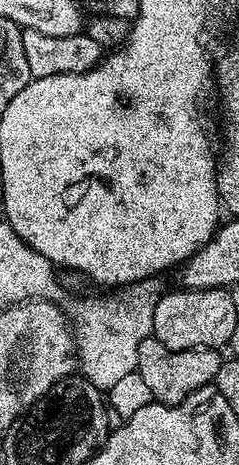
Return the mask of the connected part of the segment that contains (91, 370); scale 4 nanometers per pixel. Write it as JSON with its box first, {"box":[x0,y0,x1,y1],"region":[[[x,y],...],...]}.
{"box":[67,277,163,391],"region":[[[148,277],[146,281],[136,281],[134,285],[128,286],[122,292],[125,293],[122,297],[105,297],[102,301],[93,297],[87,301],[73,301],[67,305],[67,316],[73,327],[75,348],[80,361],[80,372],[89,378],[95,388],[108,391],[119,379],[137,371],[139,347],[148,337],[153,336],[157,298],[163,293],[159,282],[157,277]]]}

